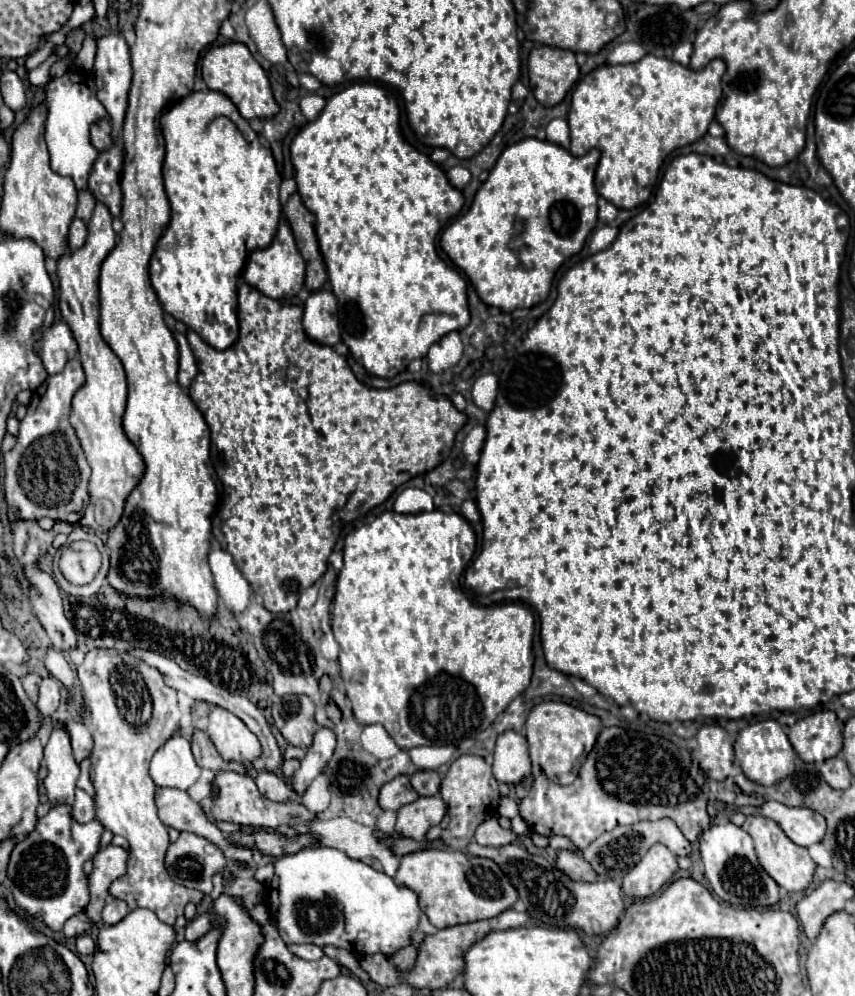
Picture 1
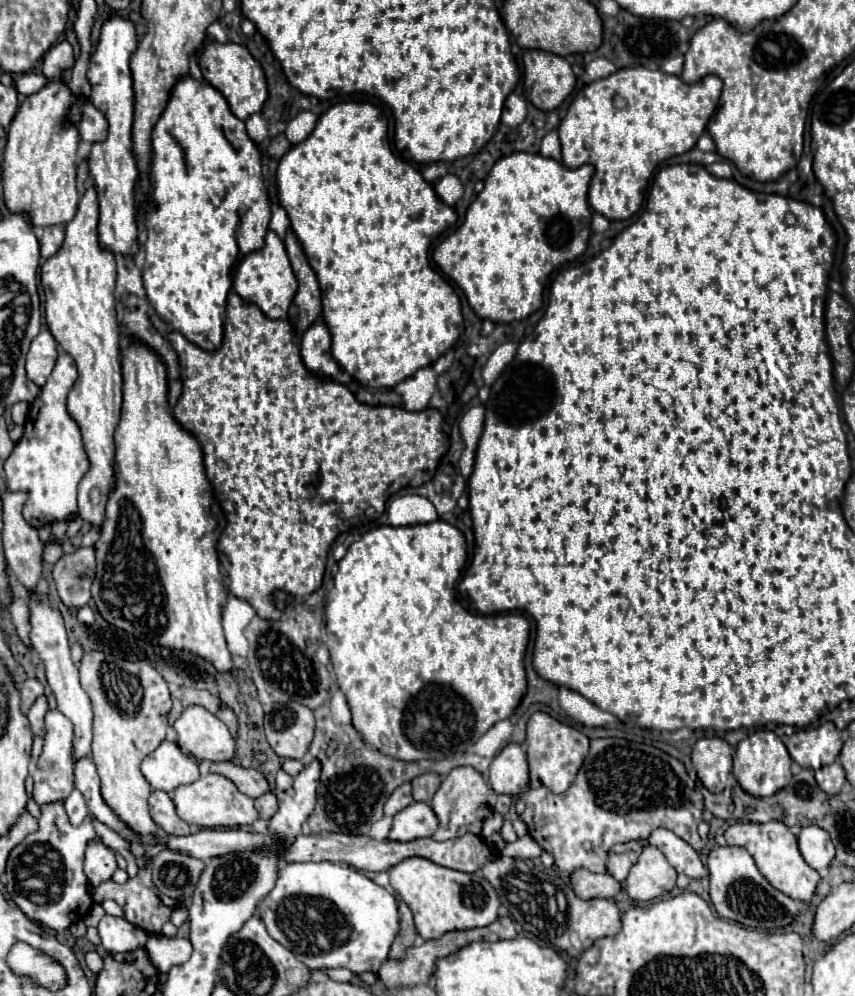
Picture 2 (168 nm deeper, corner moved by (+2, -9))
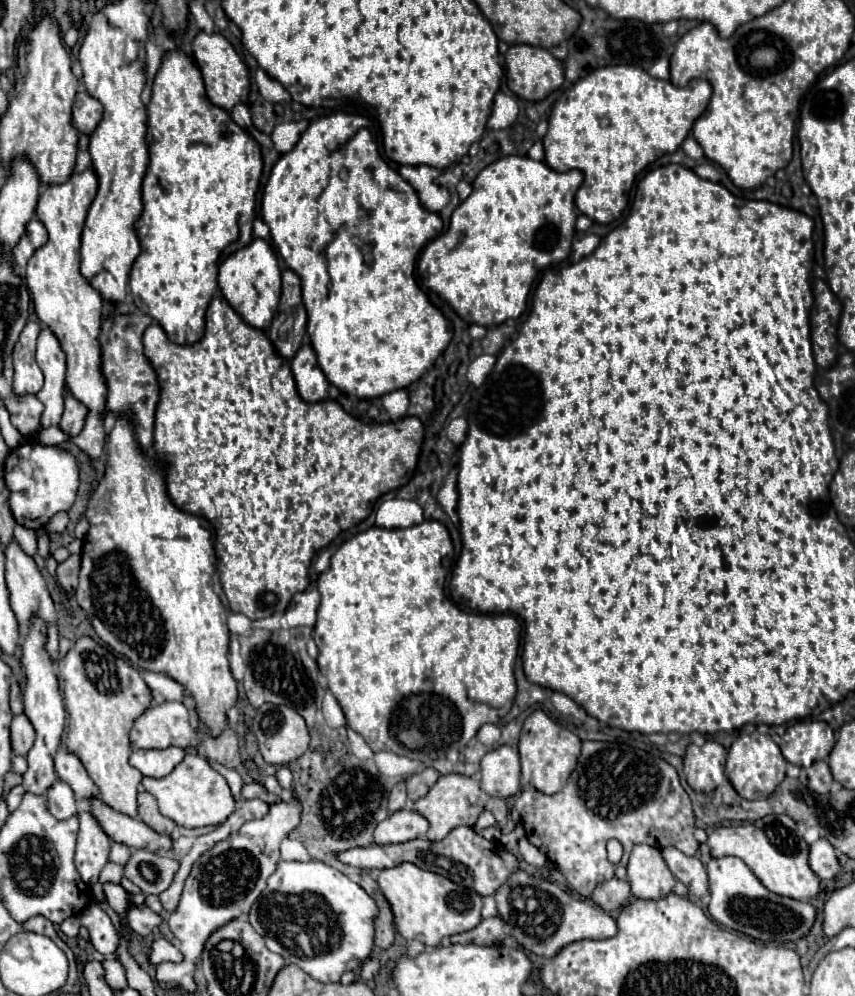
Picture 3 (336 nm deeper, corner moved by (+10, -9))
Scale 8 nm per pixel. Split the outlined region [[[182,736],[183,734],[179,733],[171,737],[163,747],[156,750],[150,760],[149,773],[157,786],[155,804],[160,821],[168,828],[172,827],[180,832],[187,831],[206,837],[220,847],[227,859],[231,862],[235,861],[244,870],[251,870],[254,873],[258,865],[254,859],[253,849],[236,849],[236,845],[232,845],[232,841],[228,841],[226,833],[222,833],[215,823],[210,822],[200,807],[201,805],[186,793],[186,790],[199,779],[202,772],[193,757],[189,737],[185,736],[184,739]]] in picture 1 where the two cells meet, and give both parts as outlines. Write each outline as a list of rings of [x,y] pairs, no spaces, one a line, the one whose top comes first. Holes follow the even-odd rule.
[[[179,733],[156,750],[149,765],[150,777],[157,788],[187,790],[202,774],[193,757],[188,736]]]
[[[157,788],[155,794],[155,804],[158,812],[158,817],[166,827],[176,829],[180,832],[187,831],[189,833],[194,833],[195,835],[200,835],[206,837],[220,847],[221,851],[224,852],[224,856],[231,862],[239,864],[244,870],[251,870],[253,873],[258,868],[256,864],[256,859],[254,859],[253,849],[236,849],[236,845],[232,845],[232,841],[228,841],[226,833],[222,833],[215,823],[210,822],[205,812],[202,810],[201,805],[194,801],[186,790],[175,789],[175,788]]]

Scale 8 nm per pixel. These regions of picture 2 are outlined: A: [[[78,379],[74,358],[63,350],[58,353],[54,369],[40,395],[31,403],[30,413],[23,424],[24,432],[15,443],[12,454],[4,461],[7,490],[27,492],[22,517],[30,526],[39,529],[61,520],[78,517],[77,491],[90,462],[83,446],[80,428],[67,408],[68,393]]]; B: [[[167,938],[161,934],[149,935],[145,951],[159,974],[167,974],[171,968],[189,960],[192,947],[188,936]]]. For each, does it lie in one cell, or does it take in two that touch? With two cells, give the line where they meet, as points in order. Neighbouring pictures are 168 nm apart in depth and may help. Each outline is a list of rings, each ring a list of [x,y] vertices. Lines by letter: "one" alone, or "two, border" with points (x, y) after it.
A: one
B: one

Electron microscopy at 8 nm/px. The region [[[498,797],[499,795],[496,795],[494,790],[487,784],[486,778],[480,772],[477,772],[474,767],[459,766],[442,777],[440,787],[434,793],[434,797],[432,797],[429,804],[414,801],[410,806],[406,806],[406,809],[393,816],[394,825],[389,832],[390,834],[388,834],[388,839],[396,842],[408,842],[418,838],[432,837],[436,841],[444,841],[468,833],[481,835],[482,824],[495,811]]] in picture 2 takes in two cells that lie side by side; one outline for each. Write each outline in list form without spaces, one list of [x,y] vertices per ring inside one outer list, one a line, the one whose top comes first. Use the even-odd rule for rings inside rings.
[[[459,766],[442,777],[438,791],[434,793],[429,806],[436,814],[439,827],[432,834],[436,841],[444,841],[464,836],[464,834],[481,835],[482,824],[495,811],[499,795],[487,784],[486,778],[472,766]]]
[[[414,801],[406,809],[393,816],[394,825],[388,839],[408,842],[418,838],[432,837],[439,827],[439,821],[429,804]]]

